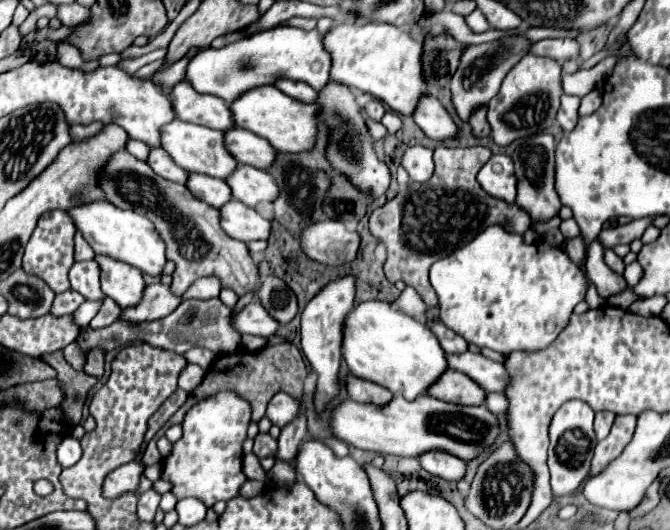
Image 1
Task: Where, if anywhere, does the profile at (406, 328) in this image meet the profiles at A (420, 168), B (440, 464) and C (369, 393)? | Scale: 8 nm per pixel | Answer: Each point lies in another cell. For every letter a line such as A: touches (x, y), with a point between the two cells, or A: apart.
A: apart
B: apart
C: touches (373, 382)

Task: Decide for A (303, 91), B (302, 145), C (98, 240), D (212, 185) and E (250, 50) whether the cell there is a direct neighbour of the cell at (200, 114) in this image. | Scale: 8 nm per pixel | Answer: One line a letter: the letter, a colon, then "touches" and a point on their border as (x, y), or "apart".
A: apart
B: touches (232, 115)
C: apart
D: apart
E: touches (206, 93)

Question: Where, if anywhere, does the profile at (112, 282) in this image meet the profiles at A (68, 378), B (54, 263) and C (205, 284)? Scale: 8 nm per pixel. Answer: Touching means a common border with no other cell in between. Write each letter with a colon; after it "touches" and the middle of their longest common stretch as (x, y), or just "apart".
A: apart
B: apart
C: apart

